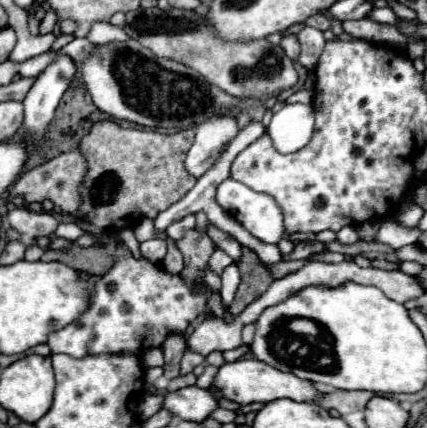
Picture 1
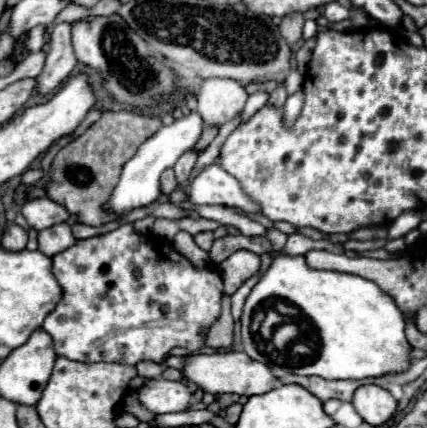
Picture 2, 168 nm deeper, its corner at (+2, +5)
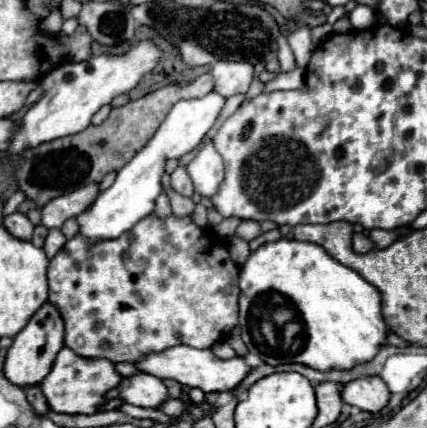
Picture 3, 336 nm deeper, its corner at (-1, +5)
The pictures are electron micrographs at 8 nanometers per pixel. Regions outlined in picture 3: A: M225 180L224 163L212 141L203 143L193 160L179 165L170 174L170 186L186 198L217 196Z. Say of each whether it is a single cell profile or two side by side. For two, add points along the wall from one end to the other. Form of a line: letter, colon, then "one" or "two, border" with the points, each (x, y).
A: two, border (185, 163), (190, 179), (195, 195)

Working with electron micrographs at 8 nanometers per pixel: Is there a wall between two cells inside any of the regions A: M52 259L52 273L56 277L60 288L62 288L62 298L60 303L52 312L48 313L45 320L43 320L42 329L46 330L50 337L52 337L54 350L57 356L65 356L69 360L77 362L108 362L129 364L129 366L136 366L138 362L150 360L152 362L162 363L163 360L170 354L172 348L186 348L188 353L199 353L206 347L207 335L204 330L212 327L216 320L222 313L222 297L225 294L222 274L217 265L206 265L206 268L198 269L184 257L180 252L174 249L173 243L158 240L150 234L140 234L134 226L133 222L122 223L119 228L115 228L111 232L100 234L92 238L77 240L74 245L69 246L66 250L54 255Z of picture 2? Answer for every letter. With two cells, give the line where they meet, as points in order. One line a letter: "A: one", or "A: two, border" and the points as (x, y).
A: one

